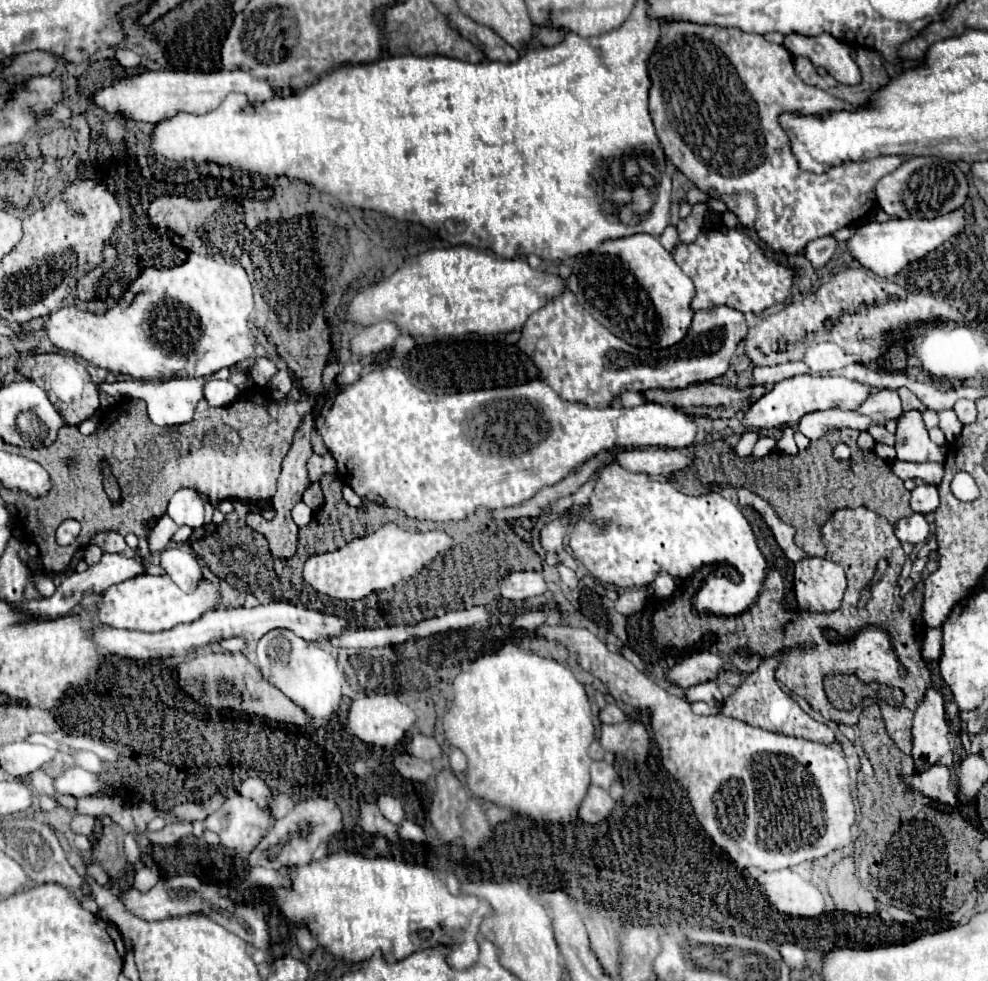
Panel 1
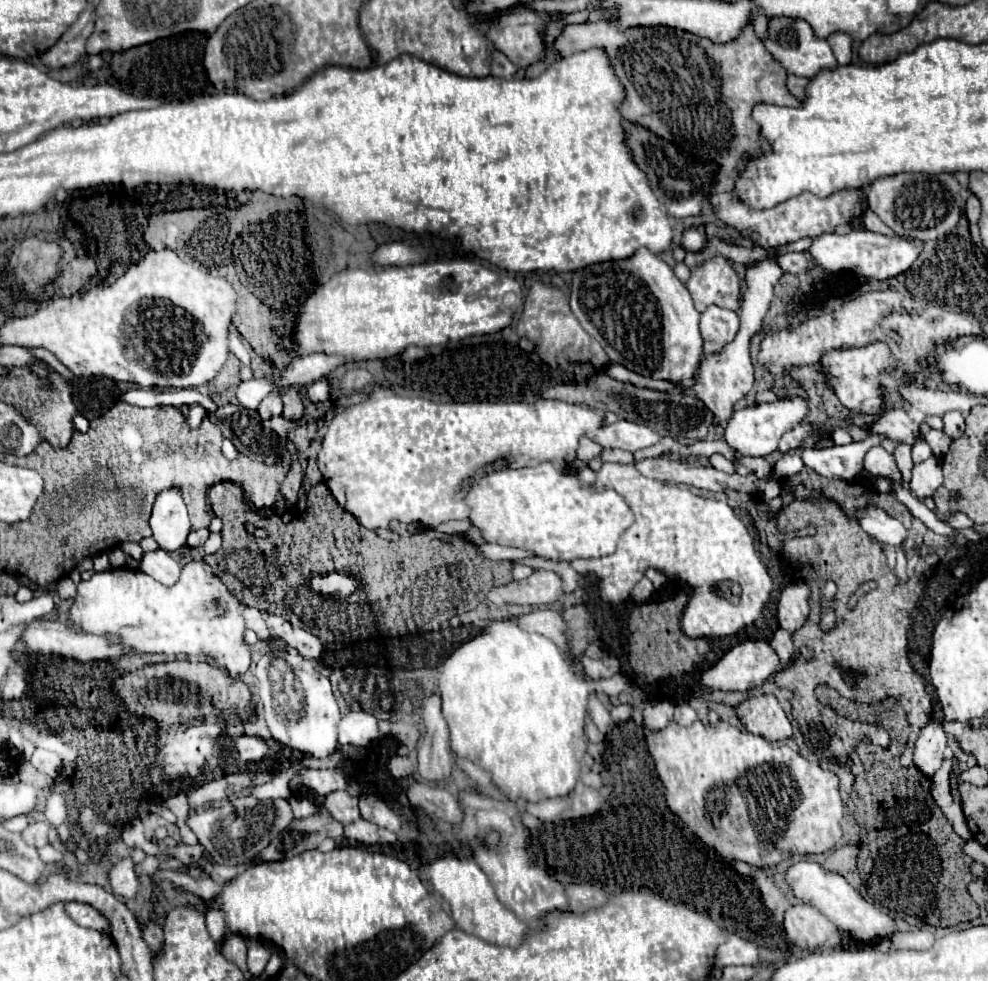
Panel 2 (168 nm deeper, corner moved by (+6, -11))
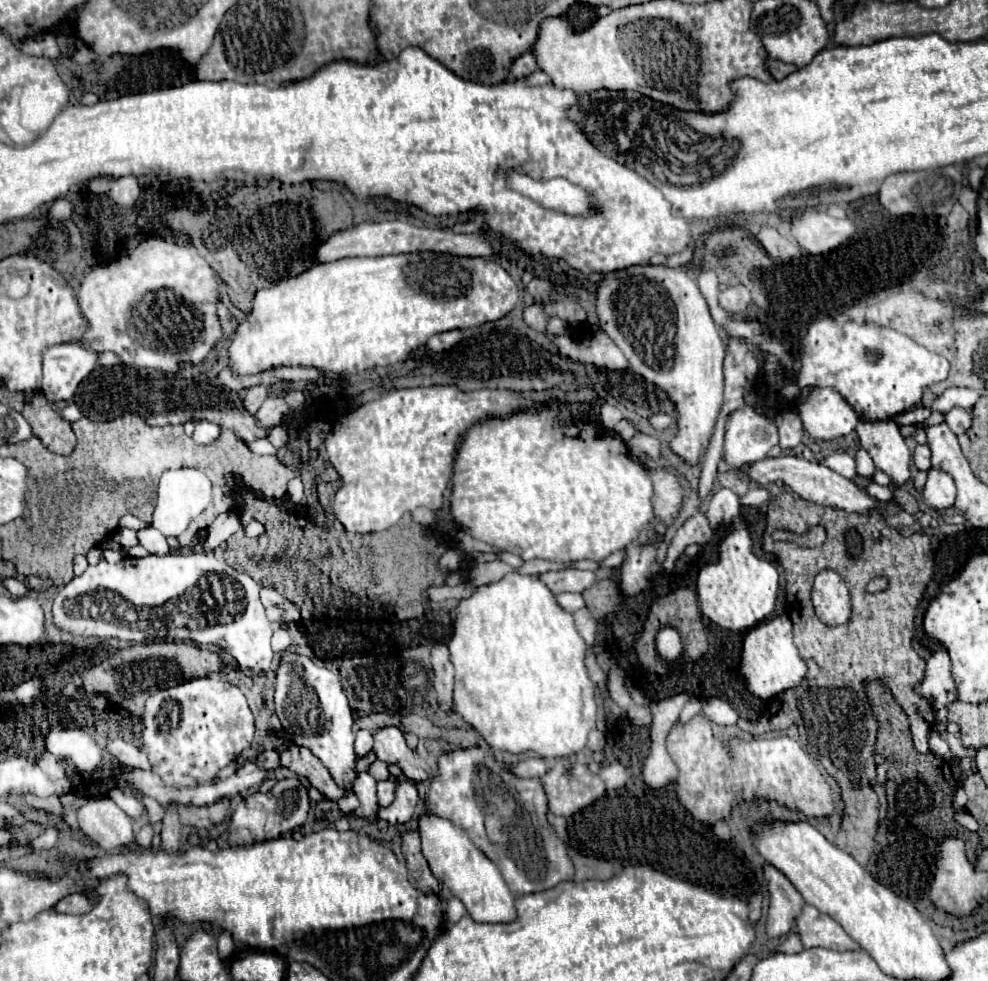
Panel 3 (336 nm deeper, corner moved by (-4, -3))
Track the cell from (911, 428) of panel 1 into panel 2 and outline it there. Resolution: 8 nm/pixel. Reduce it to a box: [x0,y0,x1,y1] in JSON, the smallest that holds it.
[910,455,942,499]

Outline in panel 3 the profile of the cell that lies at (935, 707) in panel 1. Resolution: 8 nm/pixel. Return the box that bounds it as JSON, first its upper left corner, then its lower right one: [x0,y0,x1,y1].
[928,729,952,761]

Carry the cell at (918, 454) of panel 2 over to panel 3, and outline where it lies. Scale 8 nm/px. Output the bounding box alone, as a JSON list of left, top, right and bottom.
[914,445,932,471]

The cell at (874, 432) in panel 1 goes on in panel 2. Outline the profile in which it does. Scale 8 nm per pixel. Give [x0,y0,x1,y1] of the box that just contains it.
[894,443,912,485]

